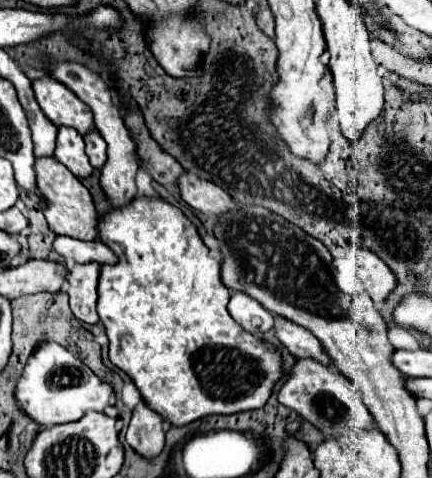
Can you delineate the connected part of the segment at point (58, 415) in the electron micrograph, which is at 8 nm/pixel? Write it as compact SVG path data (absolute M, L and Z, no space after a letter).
M43 341L35 353L31 353L17 381L17 407L21 407L21 411L41 427L77 421L87 411L103 411L113 403L113 387L103 383L87 365L55 341Z

